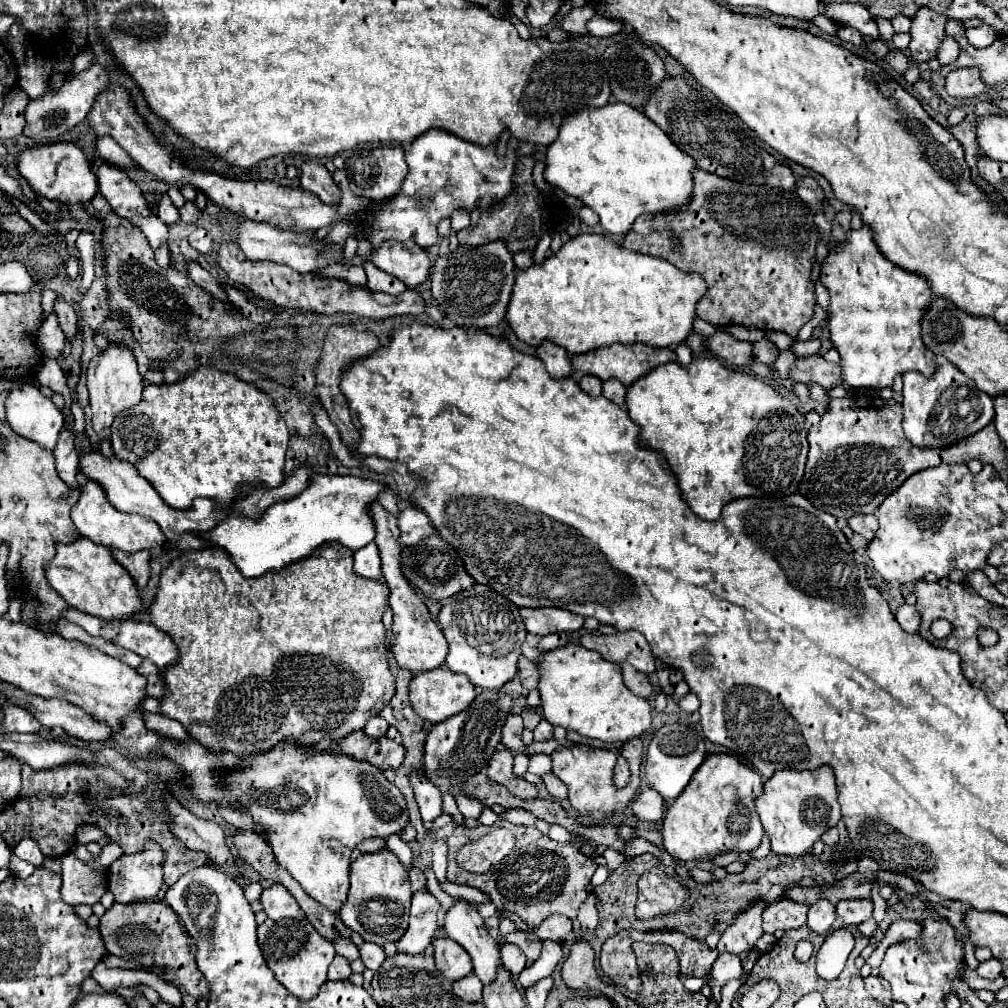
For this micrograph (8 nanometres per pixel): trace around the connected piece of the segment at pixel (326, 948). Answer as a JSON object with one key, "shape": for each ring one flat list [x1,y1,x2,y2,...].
{"shape":[[267,919,257,927,259,947,269,969,275,973,277,981,295,993,295,997,307,1001,319,993,319,987,327,979,327,967,335,957,335,947,331,941,323,939,307,919,289,919,289,921,273,921]]}

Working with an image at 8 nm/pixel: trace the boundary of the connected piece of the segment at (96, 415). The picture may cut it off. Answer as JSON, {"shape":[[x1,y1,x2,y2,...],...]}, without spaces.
{"shape":[[111,341,105,351,101,351,97,357,91,359,87,367,87,387,89,387,89,401,91,401,91,411,93,411,93,419,91,419,93,429,99,435,99,439,109,439,111,437,109,427,115,415,141,401,143,381,137,371,135,355,123,343]]}

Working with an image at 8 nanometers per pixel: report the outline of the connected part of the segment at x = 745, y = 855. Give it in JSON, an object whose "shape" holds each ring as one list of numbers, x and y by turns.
{"shape":[[729,852,725,854,718,855,715,857,711,863,715,867,726,867,733,861,749,861,749,857,751,857,750,852,743,852,743,853,735,853,735,852]]}

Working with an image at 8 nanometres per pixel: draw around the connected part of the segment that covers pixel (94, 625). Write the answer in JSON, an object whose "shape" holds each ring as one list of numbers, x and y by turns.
{"shape":[[67,607,65,611,63,611,63,615,69,619,69,621,73,621,73,623,77,623,77,625,81,625,87,633,91,633,91,635,99,635,99,631,101,631,101,621,97,619,97,617,93,617,93,615,85,615,85,613,81,613,81,611,77,611,77,609,73,609,73,607]]}

